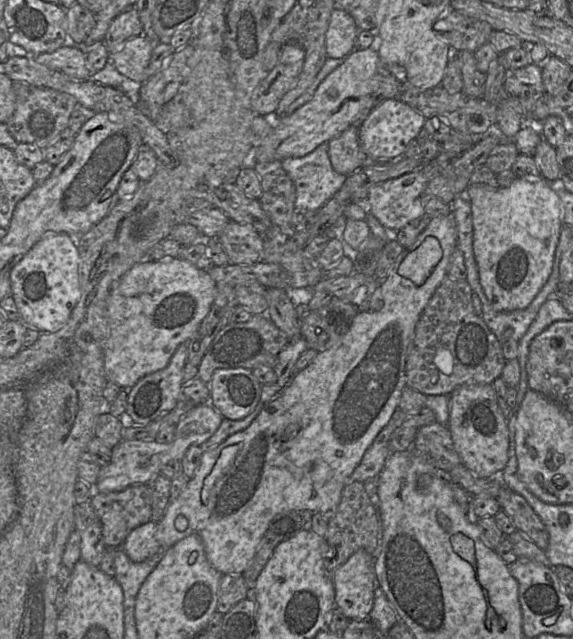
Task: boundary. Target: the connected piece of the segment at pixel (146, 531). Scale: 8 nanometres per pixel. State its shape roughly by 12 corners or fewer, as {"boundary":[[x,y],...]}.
{"boundary":[[148,521],[129,533],[121,549],[140,563],[163,553],[157,524]]}

